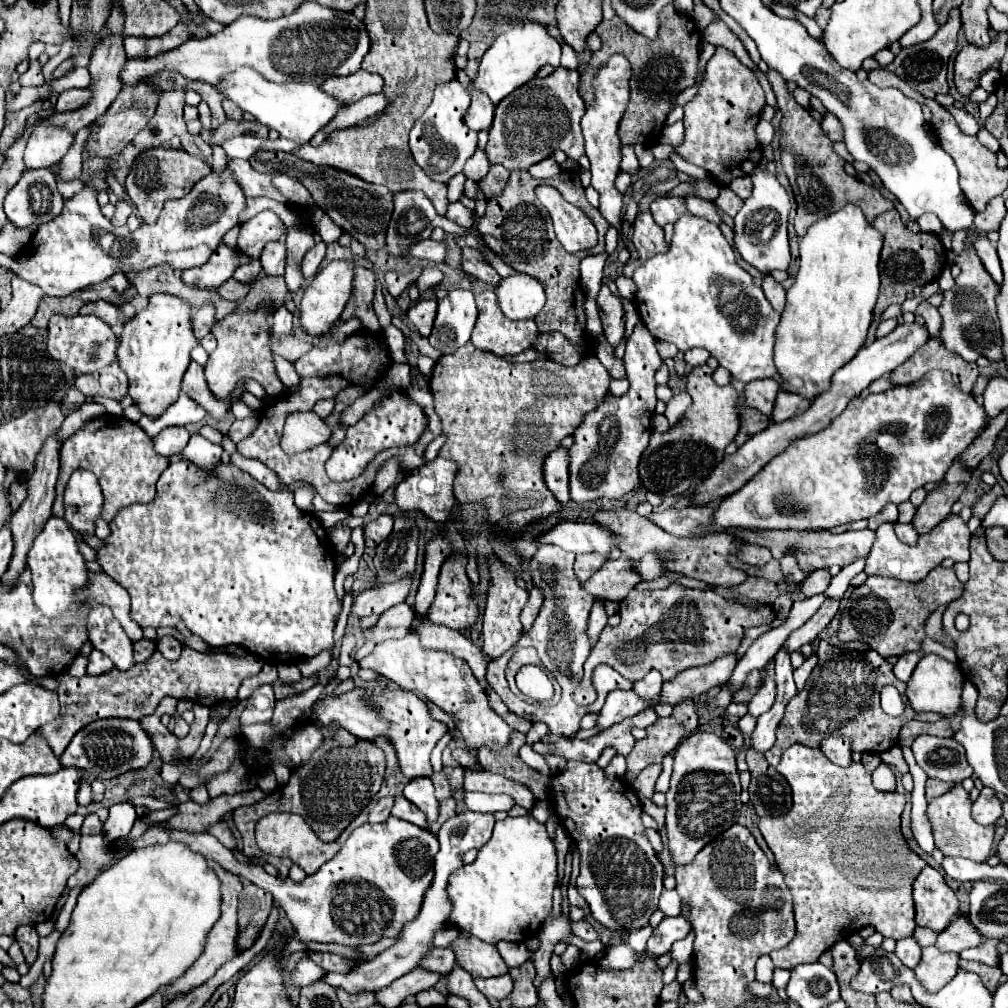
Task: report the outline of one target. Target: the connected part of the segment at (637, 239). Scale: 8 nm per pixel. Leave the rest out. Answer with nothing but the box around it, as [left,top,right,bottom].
[624,212,668,277]

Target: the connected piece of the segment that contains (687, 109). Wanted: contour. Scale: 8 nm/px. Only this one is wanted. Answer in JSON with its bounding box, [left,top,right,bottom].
[676,48,766,186]

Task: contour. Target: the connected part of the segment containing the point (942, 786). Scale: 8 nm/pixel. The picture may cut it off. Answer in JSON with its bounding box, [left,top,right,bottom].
[926,778,954,802]

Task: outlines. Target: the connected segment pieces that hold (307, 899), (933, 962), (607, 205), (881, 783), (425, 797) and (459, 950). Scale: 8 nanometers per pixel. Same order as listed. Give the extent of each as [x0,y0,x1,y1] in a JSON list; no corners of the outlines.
[[166,816,438,946],[914,946,958,992],[582,54,630,234],[872,764,896,792],[404,778,438,822],[450,934,508,978]]

